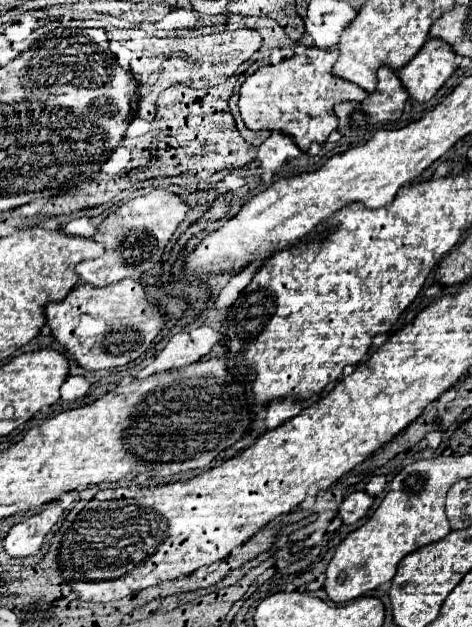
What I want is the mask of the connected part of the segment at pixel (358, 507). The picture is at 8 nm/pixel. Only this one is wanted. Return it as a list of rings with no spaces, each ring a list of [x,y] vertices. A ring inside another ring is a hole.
[[[355,491],[351,495],[347,495],[343,499],[343,503],[339,505],[339,517],[343,519],[343,523],[357,523],[359,519],[363,519],[369,509],[373,505],[373,497],[367,495],[365,491]]]

